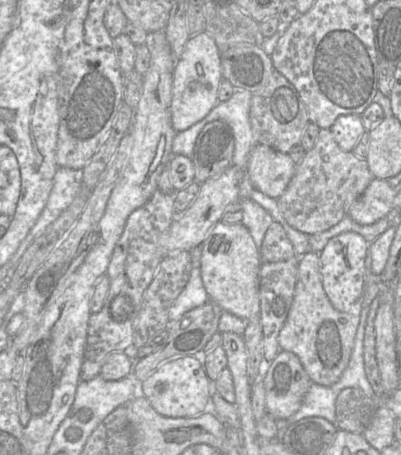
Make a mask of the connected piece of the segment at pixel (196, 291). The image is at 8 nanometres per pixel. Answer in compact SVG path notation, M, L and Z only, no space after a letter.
M202 244L190 251L191 272L182 292L175 299L169 310L169 322L178 320L186 312L210 301L201 277Z

